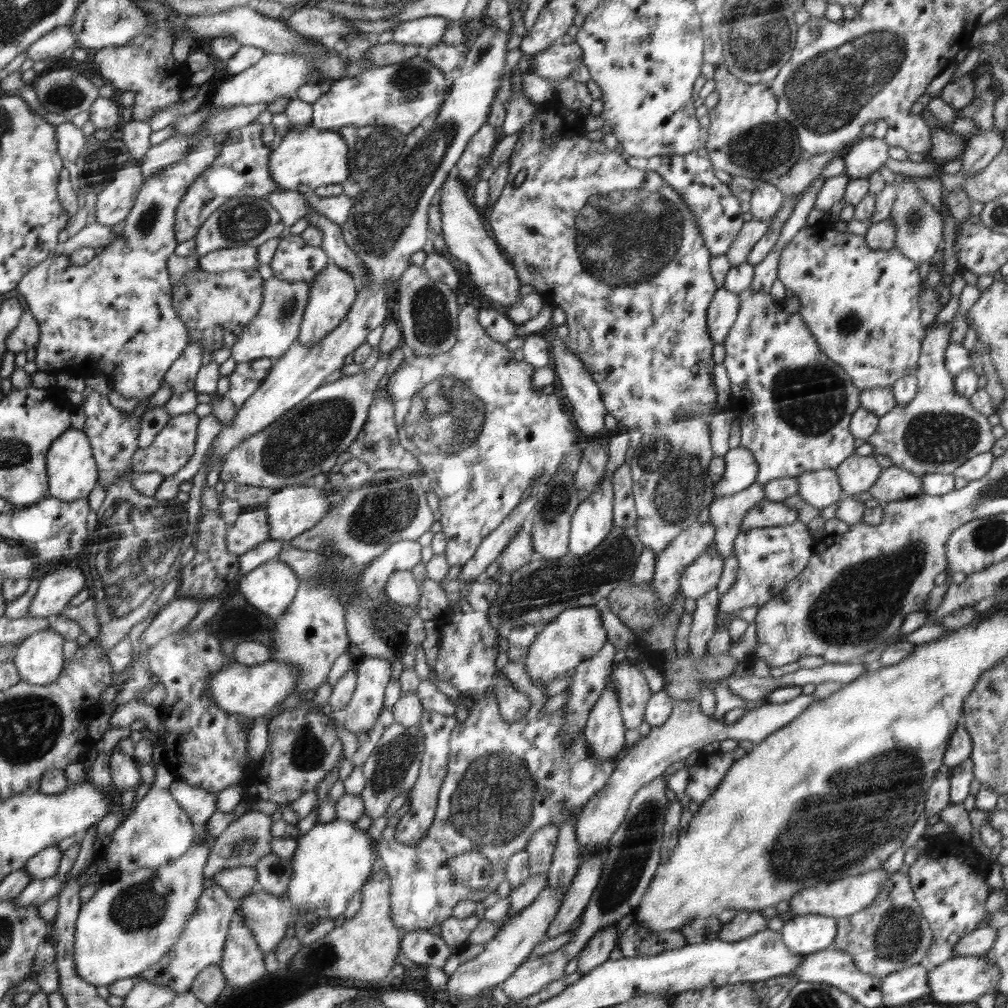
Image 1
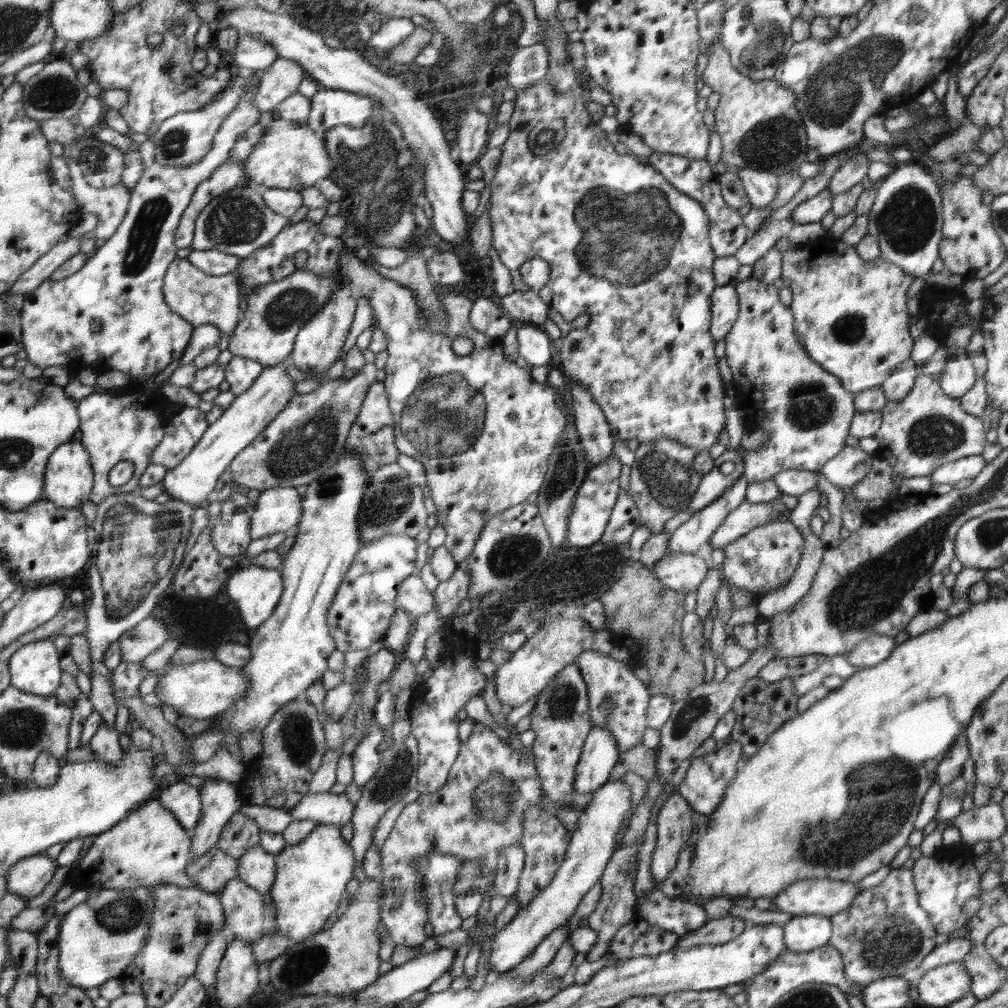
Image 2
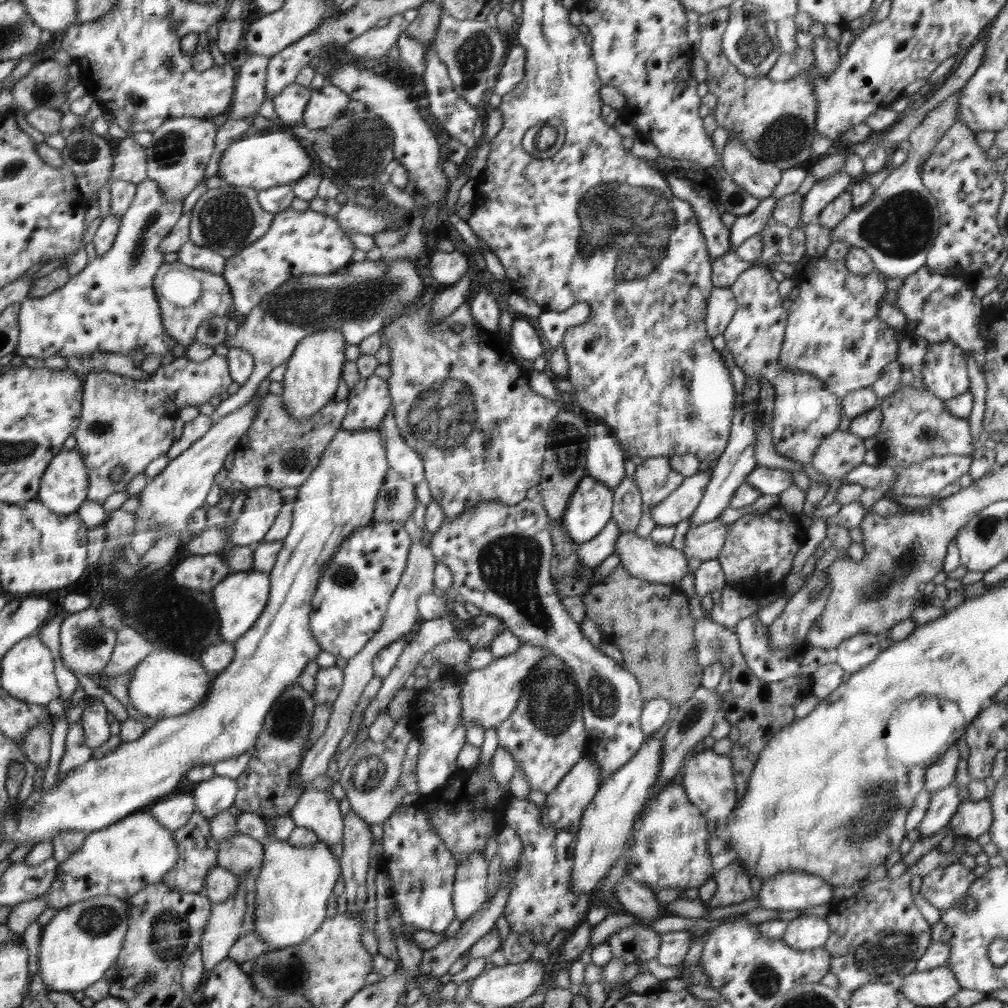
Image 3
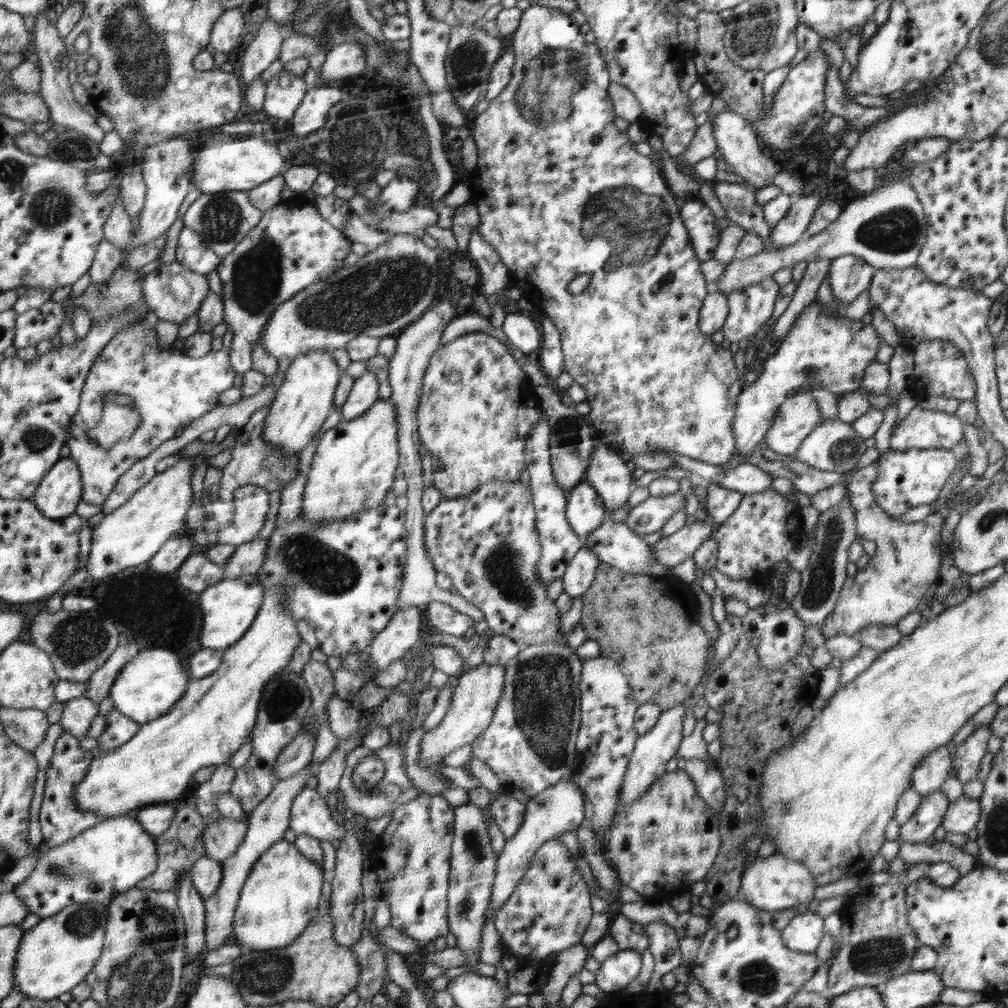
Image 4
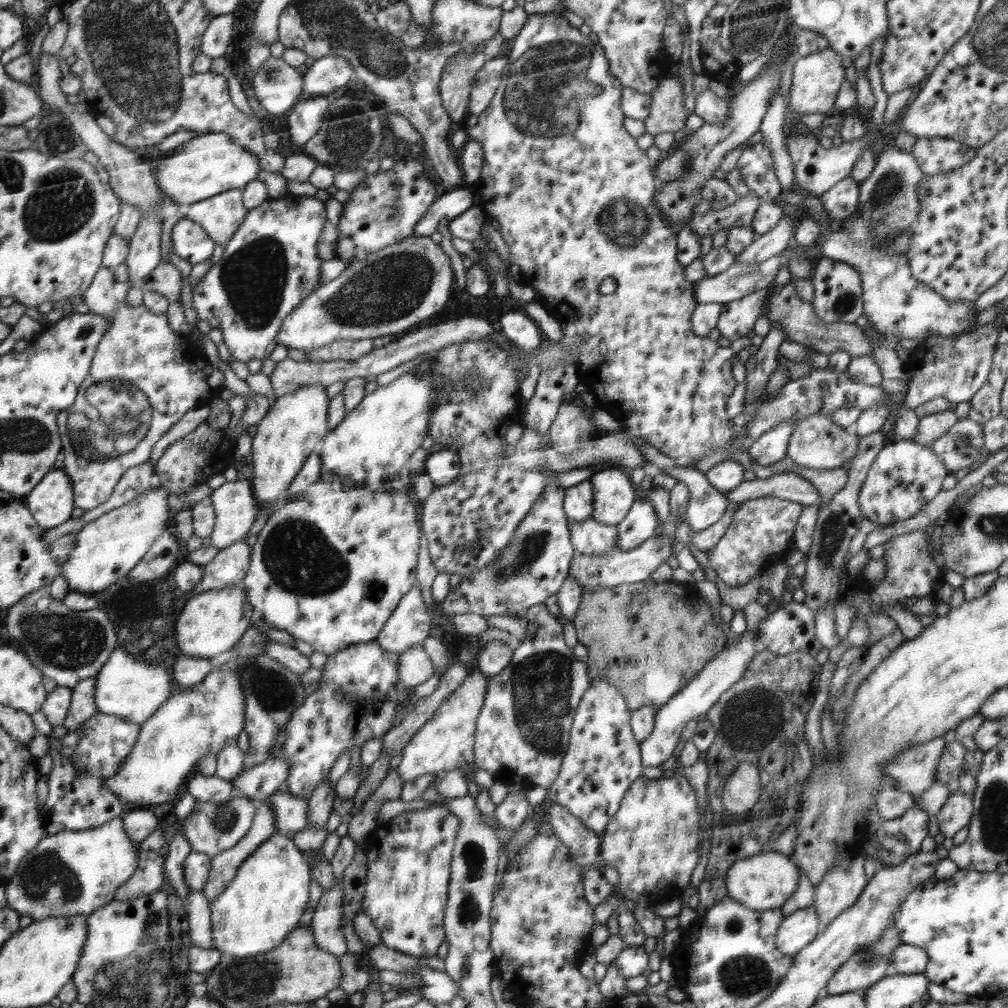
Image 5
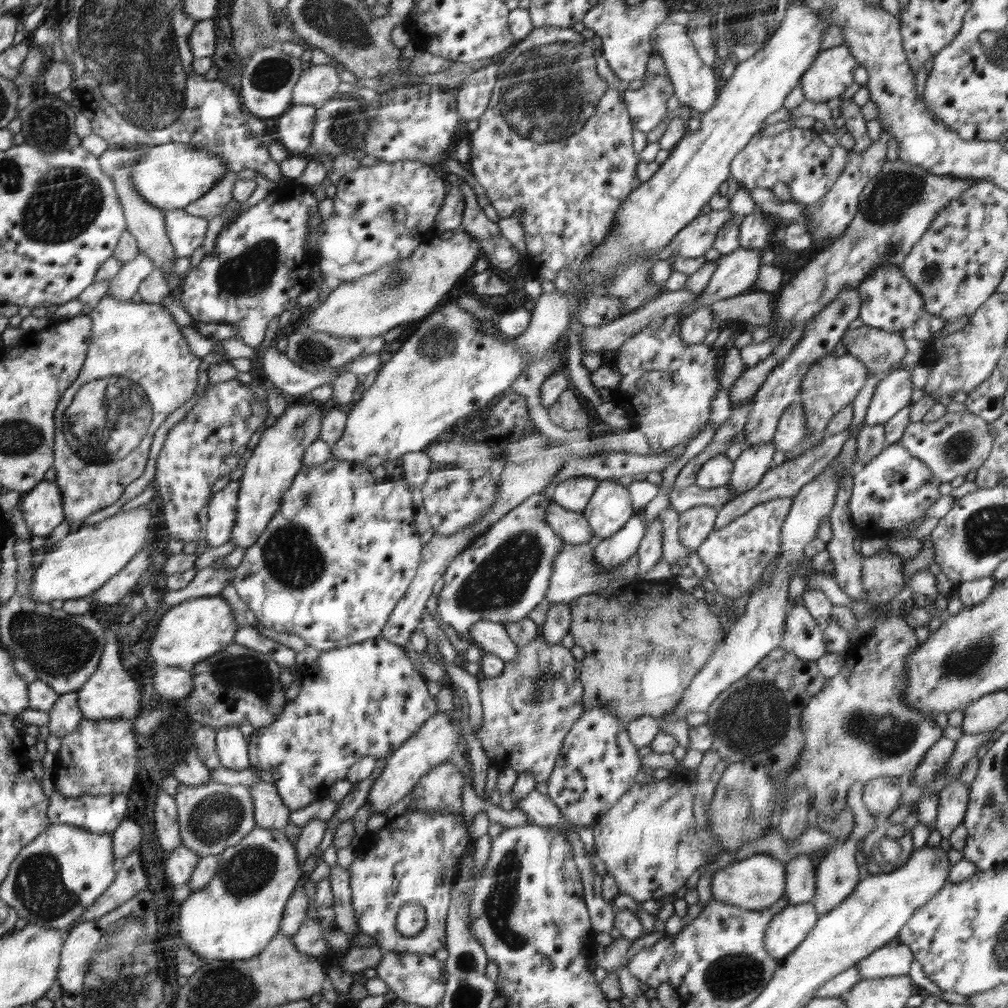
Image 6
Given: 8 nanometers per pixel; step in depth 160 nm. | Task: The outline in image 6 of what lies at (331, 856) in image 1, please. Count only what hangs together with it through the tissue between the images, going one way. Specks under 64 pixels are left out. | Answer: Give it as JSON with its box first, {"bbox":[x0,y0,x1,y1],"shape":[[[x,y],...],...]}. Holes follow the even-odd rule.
{"bbox":[176,827,302,961],"shape":[[[254,827],[238,844],[229,846],[220,854],[220,872],[200,890],[176,904],[178,912],[178,932],[184,942],[188,942],[190,951],[195,952],[206,961],[246,960],[256,957],[268,948],[277,937],[286,902],[292,894],[296,883],[302,876],[298,866],[297,849],[287,839],[285,829],[263,829]]]}

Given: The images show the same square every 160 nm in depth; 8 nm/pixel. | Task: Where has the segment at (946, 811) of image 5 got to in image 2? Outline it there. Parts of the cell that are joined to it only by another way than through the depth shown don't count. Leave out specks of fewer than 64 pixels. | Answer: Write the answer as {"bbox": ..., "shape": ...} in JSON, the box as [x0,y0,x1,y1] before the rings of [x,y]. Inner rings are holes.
{"bbox":[952,800,1006,848],"shape":[[[990,800],[979,807],[962,811],[952,819],[953,827],[961,834],[962,844],[972,848],[978,841],[1000,838],[1006,830],[1006,821],[1001,806]]]}

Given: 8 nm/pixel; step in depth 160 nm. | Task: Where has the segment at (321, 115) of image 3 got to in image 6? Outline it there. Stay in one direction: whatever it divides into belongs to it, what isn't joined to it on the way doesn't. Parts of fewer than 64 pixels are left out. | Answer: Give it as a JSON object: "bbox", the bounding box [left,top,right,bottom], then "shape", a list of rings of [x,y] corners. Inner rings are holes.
{"bbox":[276,104,317,153],"shape":[[[299,104],[279,115],[276,140],[287,150],[303,153],[312,140],[316,109],[317,106],[311,104]]]}

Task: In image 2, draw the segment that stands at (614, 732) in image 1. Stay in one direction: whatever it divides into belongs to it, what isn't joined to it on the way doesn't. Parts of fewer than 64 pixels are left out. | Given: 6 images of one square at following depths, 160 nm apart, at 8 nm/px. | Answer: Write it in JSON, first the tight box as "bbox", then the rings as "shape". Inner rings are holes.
{"bbox":[575,726,619,792],"shape":[[[592,726],[575,770],[575,792],[595,792],[606,783],[619,754],[613,734],[607,728]]]}

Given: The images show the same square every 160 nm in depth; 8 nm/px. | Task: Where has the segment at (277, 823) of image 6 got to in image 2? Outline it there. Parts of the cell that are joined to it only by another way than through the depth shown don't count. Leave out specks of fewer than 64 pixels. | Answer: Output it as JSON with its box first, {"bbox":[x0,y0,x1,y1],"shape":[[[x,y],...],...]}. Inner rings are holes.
{"bbox":[289,793,355,826],"shape":[[[306,793],[303,800],[289,811],[294,821],[313,820],[318,825],[334,824],[344,826],[350,822],[355,805],[345,793]]]}

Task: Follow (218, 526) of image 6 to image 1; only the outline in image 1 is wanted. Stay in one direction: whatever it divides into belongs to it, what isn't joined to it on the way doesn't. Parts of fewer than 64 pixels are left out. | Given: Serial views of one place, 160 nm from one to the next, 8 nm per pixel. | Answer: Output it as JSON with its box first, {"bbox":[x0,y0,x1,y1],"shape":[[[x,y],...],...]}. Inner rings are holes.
{"bbox":[266,485,335,542],"shape":[[[305,485],[283,487],[270,496],[266,502],[266,514],[269,517],[269,538],[281,542],[292,540],[298,534],[310,530],[332,507],[335,499],[323,489],[309,488]]]}

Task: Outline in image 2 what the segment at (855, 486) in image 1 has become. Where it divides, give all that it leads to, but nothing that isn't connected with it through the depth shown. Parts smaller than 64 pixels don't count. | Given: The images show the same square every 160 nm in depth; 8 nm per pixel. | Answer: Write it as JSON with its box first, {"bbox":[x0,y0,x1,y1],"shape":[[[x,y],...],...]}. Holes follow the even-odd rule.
{"bbox":[819,445,874,491],"shape":[[[846,445],[844,450],[826,462],[819,472],[826,476],[826,480],[832,485],[848,491],[869,474],[874,459],[874,455],[864,452],[860,447]]]}

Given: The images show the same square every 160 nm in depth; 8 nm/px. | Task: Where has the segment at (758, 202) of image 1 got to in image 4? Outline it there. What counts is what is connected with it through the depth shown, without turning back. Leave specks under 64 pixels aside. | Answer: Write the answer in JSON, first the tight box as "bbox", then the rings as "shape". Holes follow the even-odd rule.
{"bbox":[711,110,780,190],"shape":[[[726,110],[715,114],[711,121],[718,150],[730,166],[730,171],[744,178],[748,184],[755,186],[756,190],[768,186],[780,170],[776,160],[763,150],[754,128],[748,124],[747,120],[741,114]]]}

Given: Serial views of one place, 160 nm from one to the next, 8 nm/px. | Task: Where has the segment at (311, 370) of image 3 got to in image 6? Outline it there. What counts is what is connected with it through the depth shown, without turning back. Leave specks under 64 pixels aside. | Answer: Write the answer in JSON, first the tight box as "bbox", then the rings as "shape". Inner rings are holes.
{"bbox":[232,400,322,549],"shape":[[[296,400],[290,401],[289,407],[282,417],[276,420],[276,424],[272,427],[266,428],[266,431],[260,432],[253,445],[254,451],[252,457],[245,464],[243,469],[244,474],[238,481],[241,484],[240,500],[237,506],[236,525],[233,526],[232,539],[235,548],[248,549],[252,546],[269,526],[269,522],[276,516],[278,509],[281,509],[281,502],[284,500],[285,494],[289,491],[290,486],[296,480],[296,476],[301,472],[304,465],[305,452],[314,441],[320,438],[320,422],[322,421],[322,412],[318,406],[314,404],[298,404],[297,401],[310,401],[310,400]]]}

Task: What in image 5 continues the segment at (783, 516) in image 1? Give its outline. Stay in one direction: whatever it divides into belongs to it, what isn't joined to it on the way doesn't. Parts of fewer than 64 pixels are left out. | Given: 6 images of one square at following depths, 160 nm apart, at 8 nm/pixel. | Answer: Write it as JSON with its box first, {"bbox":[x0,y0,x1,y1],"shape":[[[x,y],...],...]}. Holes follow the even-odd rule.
{"bbox":[567,535,675,590],"shape":[[[665,535],[663,538],[650,537],[640,546],[632,550],[612,549],[606,554],[600,556],[592,556],[590,554],[575,555],[567,577],[577,580],[583,590],[594,590],[603,586],[610,588],[620,584],[632,584],[646,579],[650,579],[652,574],[662,564],[666,564],[666,560],[670,556],[675,556],[670,545],[670,539]]]}

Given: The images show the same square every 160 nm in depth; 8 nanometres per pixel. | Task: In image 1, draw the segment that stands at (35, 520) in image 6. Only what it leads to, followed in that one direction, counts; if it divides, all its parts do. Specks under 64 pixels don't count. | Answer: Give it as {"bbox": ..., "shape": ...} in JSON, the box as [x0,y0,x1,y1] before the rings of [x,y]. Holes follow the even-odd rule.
{"bbox":[50,429,98,502],"shape":[[[70,429],[50,449],[50,497],[65,502],[87,498],[98,482],[98,467],[84,430]]]}

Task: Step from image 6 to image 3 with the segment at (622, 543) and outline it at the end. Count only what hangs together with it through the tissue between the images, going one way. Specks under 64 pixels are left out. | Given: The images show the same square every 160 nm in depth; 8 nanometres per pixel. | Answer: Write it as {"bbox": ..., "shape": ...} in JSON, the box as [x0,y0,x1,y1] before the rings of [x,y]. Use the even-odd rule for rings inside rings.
{"bbox":[650,470,714,526],"shape":[[[714,470],[685,477],[677,490],[650,510],[650,518],[654,520],[655,526],[676,525],[692,516],[710,484],[711,474],[714,474]]]}

